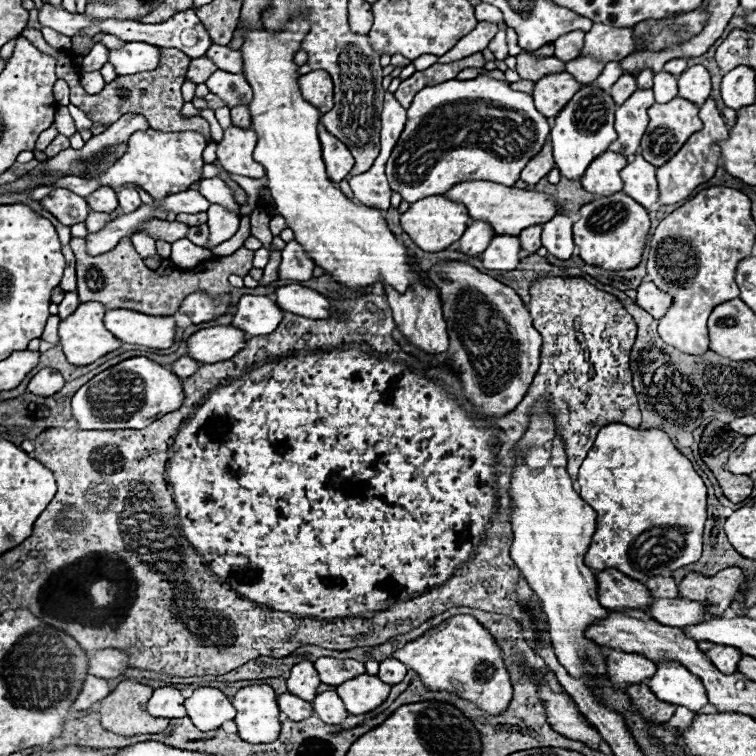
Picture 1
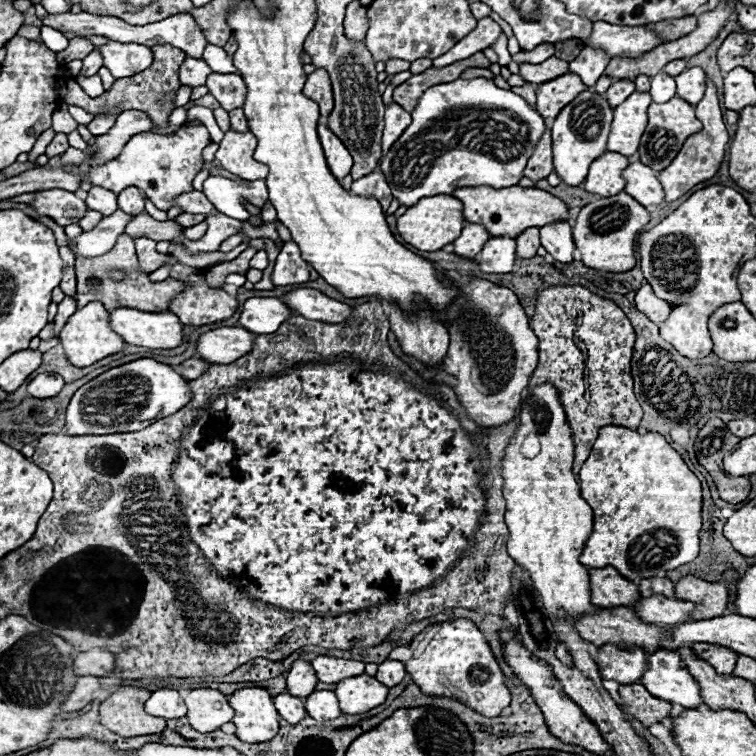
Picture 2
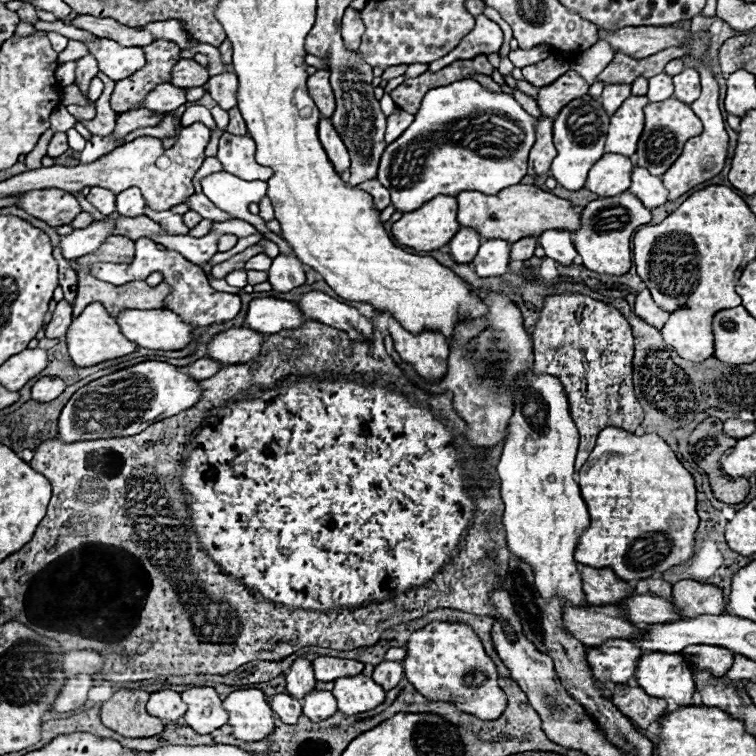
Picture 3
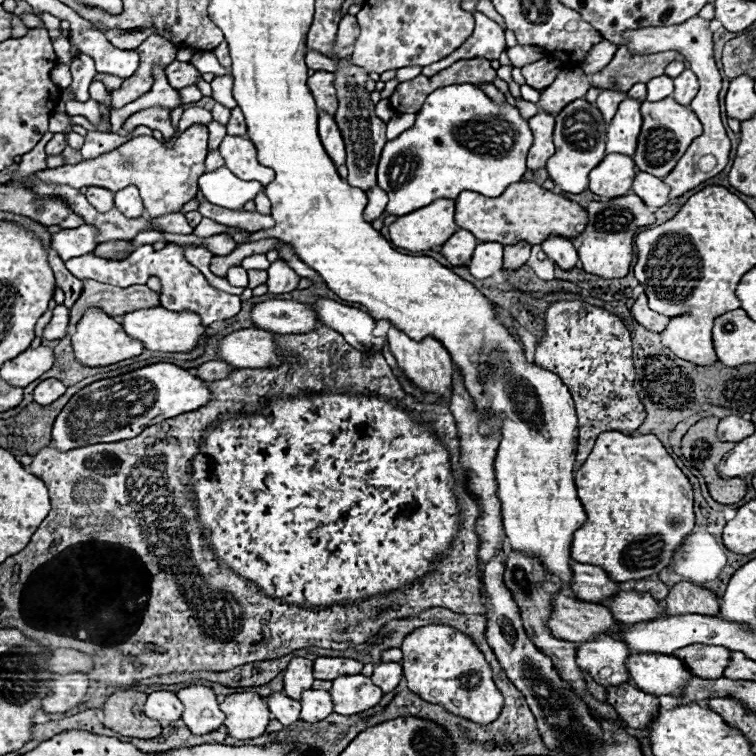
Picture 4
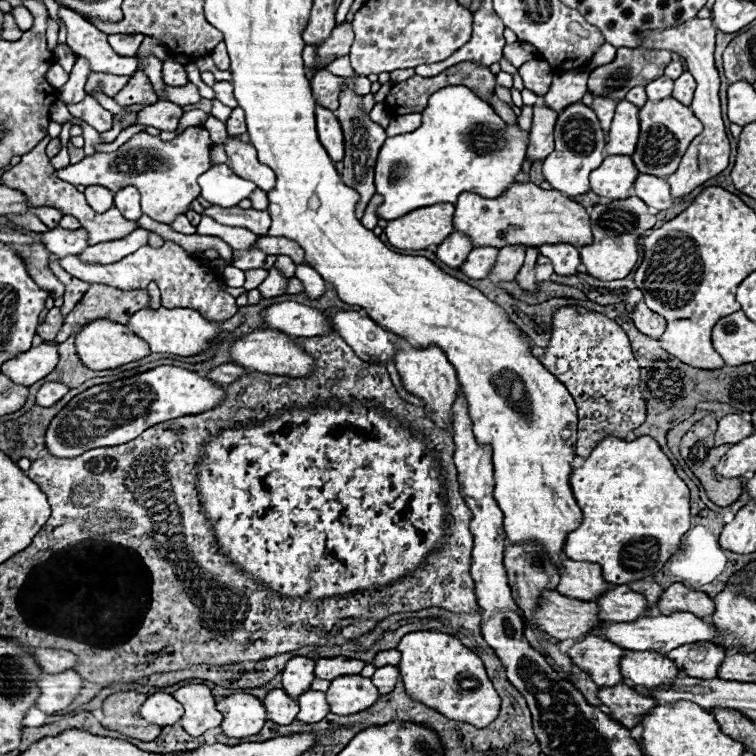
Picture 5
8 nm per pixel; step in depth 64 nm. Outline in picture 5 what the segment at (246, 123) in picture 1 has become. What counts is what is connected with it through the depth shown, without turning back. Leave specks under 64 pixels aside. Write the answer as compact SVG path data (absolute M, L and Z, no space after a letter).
M234 108L228 122L226 122L226 128L228 128L228 134L230 136L236 136L236 134L244 134L246 132L246 122L244 122L244 110L240 108Z

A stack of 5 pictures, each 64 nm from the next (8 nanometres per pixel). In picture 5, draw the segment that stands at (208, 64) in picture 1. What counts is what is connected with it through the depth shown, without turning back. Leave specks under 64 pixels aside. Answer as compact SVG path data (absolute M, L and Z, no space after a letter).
M168 58L162 64L162 78L164 78L166 86L184 86L184 84L188 84L184 64L178 64L174 58Z

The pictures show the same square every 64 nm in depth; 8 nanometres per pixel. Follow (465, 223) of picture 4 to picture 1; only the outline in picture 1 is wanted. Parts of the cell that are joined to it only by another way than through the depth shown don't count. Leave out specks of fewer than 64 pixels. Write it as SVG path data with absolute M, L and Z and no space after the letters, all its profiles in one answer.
M460 182L456 186L452 186L452 190L448 190L444 196L448 196L454 202L460 202L468 208L468 216L472 220L482 220L492 224L496 234L514 234L518 236L520 230L524 230L526 226L536 226L536 224L546 224L554 218L554 214L562 212L562 208L558 208L556 198L544 194L544 192L534 192L534 190L520 190L514 186L500 186L500 184L492 184L492 182Z

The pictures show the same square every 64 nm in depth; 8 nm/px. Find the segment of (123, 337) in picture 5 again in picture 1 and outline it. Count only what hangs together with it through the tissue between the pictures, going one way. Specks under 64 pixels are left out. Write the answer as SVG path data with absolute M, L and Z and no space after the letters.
M84 302L76 308L76 312L72 312L66 320L60 322L58 326L60 344L64 348L68 362L72 362L74 366L88 366L122 346L122 342L104 328L104 314L106 314L106 308L100 302Z

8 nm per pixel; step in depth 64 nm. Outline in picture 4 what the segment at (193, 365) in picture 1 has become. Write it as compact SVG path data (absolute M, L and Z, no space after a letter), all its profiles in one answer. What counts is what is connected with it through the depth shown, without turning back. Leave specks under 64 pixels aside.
M214 360L214 362L206 362L200 368L192 370L198 378L206 380L206 382L214 382L214 380L224 380L228 378L228 374L234 370L234 366L222 362L222 360Z

